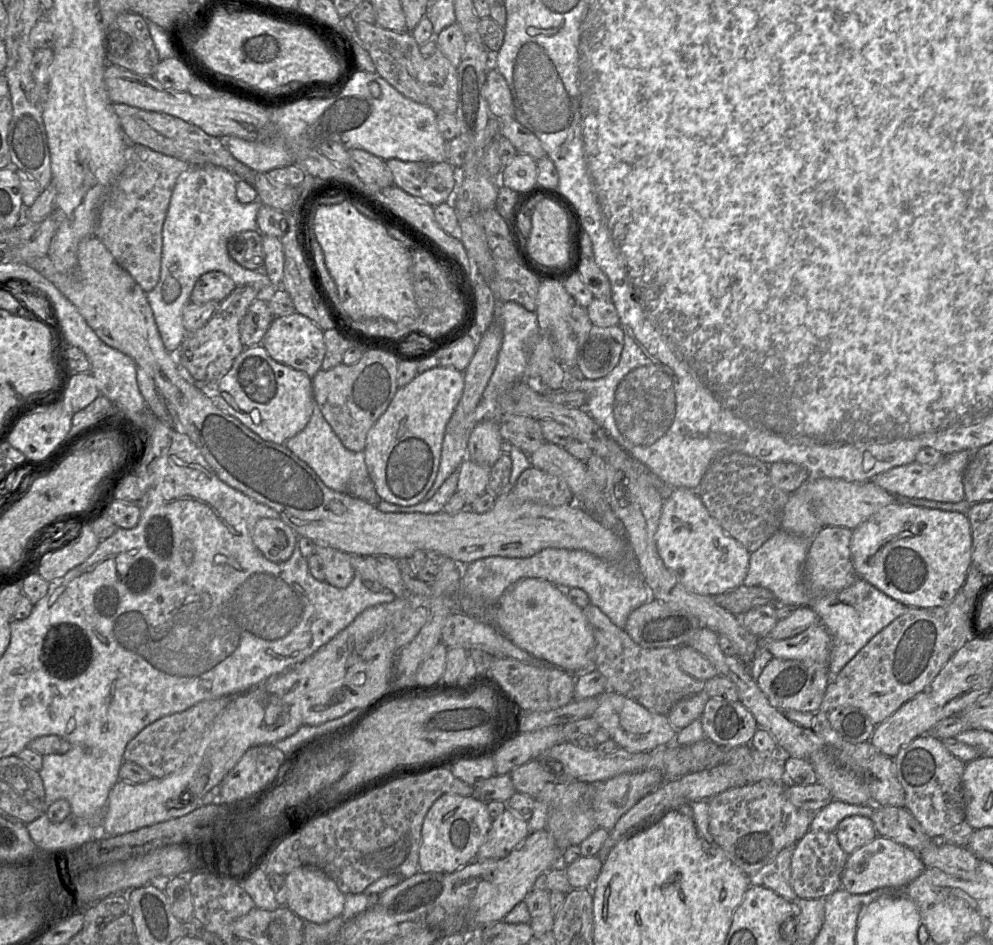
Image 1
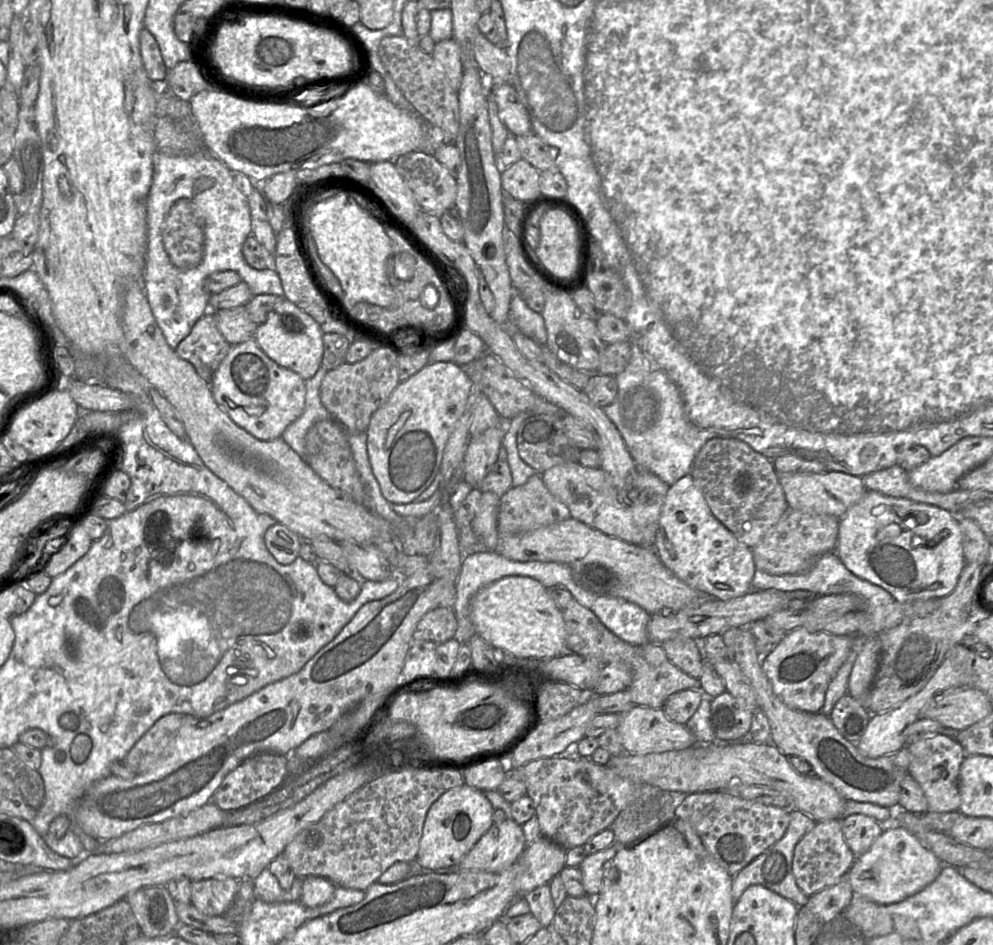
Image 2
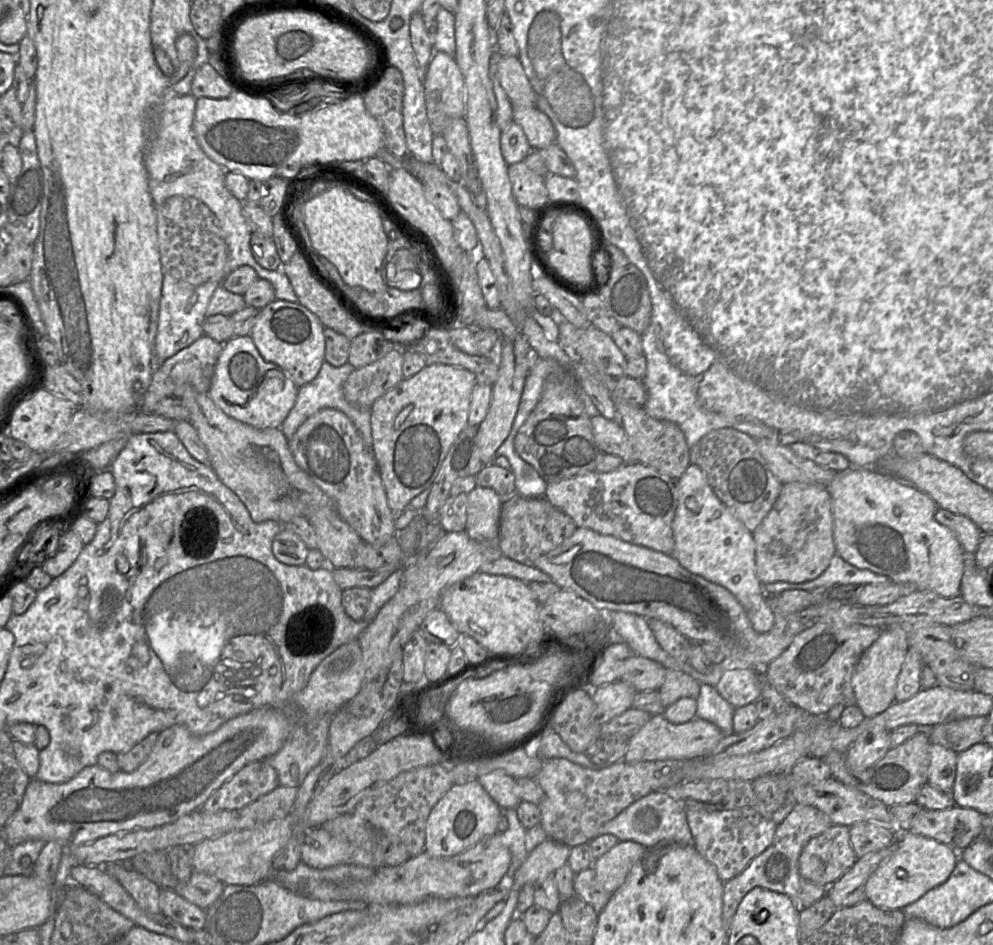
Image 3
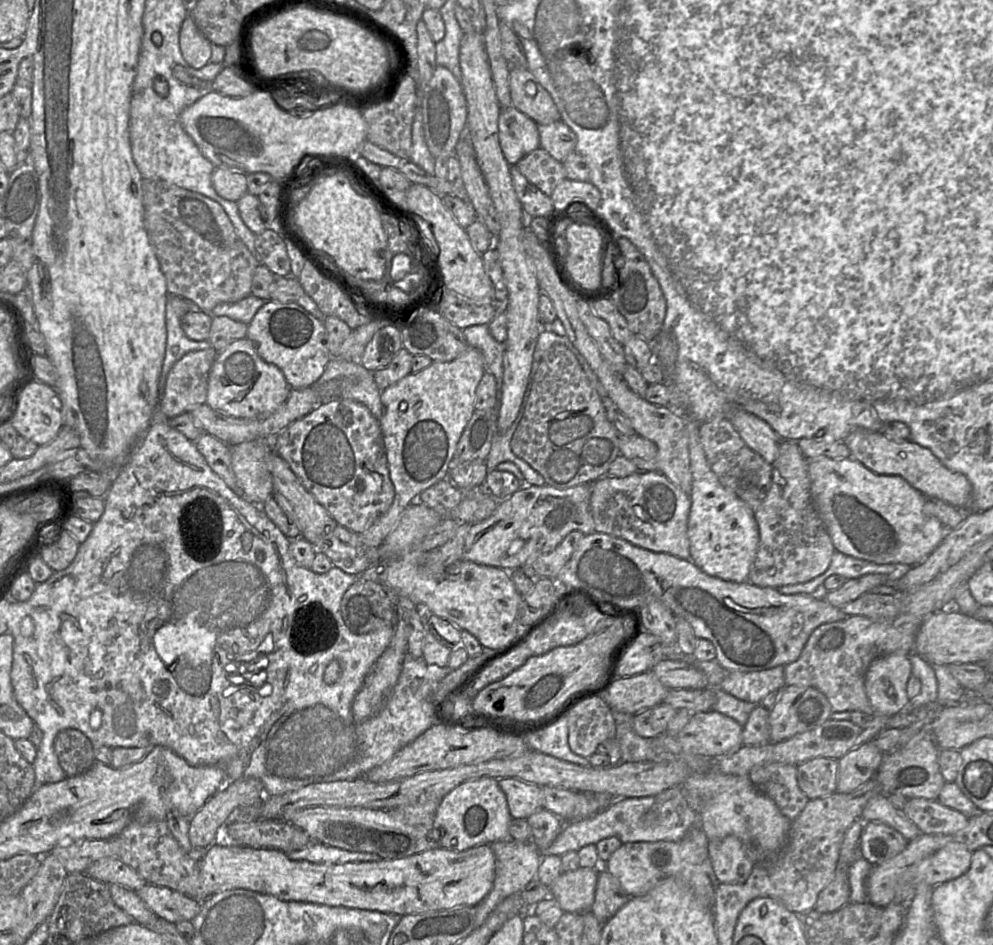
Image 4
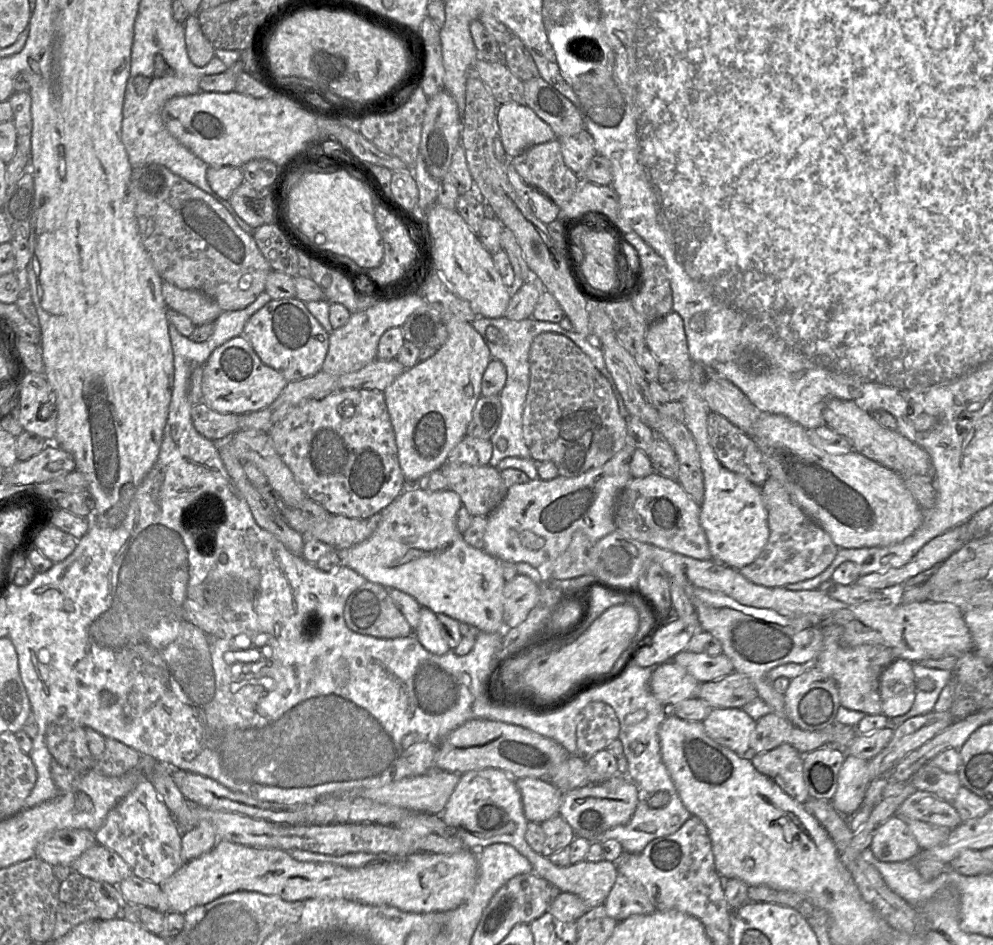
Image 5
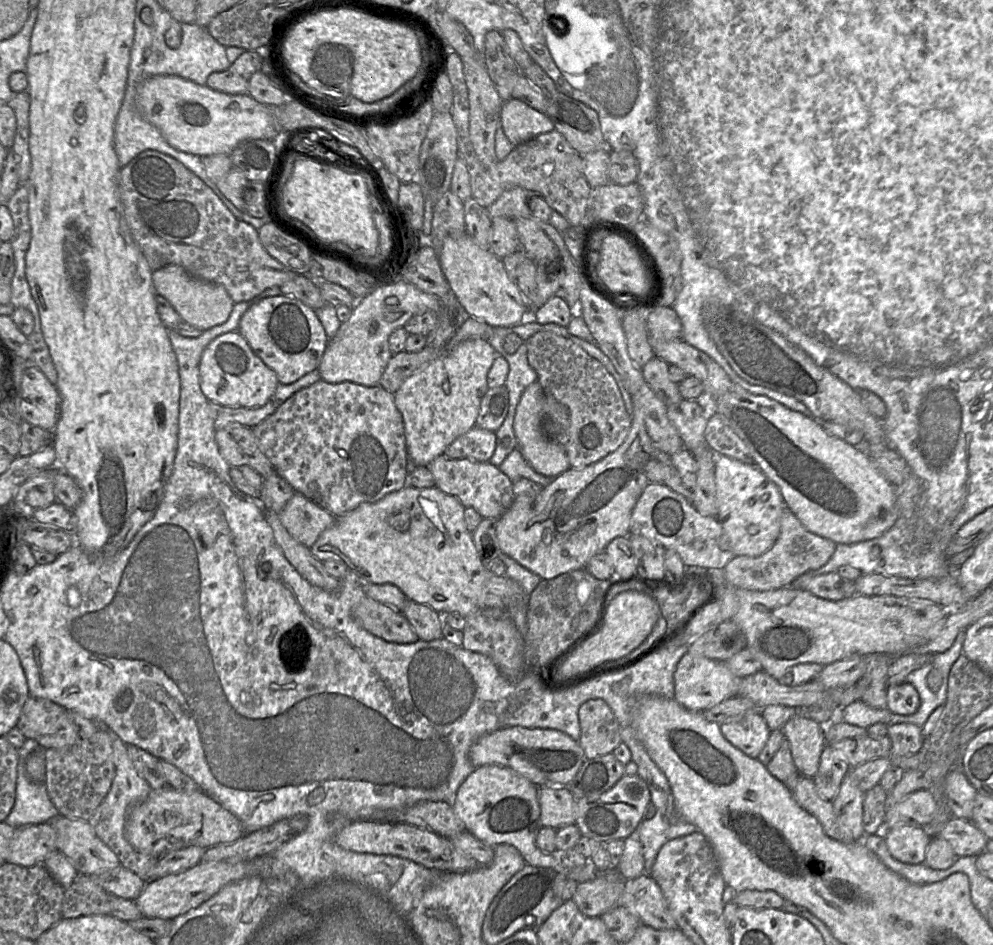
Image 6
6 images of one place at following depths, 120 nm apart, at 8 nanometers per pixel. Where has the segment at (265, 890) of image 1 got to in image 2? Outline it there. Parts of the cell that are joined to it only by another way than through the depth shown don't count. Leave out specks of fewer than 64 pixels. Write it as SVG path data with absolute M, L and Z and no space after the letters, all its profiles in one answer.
M265 868L252 880L254 894L267 903L298 901L301 895L302 879L295 877L291 887L284 890L271 872Z

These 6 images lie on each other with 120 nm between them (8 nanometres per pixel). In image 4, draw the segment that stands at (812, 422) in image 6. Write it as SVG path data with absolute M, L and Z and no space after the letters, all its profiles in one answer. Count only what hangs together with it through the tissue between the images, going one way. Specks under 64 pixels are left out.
M854 458L808 460L811 498L836 551L876 564L915 566L942 542L946 528L925 512L925 496L898 475L880 475Z

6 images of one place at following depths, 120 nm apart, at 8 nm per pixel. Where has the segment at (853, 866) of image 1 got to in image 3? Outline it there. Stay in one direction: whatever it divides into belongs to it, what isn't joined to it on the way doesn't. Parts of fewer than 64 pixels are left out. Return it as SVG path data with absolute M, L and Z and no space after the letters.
M896 830L896 834L898 849L879 865L866 883L867 900L886 909L903 909L927 891L944 883L959 860L956 850L931 838L911 831Z

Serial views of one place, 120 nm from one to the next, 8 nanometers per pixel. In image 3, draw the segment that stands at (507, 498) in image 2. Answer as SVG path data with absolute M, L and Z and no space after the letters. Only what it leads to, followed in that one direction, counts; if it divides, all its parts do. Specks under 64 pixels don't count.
M516 493L502 503L499 548L503 556L532 566L533 561L559 547L577 528L571 517L555 508L545 497L523 497Z

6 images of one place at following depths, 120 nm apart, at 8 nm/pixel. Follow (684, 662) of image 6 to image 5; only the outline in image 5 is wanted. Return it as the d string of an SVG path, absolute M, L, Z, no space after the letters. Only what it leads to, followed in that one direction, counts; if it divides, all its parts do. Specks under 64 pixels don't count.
M673 661L656 666L649 681L652 694L664 706L695 698L701 683Z

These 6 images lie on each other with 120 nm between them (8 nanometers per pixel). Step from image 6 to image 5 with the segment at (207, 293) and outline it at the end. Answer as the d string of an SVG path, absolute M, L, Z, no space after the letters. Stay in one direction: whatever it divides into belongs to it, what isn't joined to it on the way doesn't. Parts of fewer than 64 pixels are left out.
M163 281L162 294L168 308L185 315L195 326L213 323L222 313L215 300L197 290L183 290Z

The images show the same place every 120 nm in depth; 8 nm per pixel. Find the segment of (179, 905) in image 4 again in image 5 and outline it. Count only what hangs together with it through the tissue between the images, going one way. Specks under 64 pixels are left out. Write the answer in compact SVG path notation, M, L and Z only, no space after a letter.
M130 875L118 884L128 903L139 904L163 914L170 912L169 903L160 885Z

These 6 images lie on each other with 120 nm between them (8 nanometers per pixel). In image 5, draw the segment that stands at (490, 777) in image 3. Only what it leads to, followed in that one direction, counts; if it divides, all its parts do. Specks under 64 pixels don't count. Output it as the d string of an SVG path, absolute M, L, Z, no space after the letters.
M533 777L514 780L528 821L542 823L559 814L563 792L552 783Z

